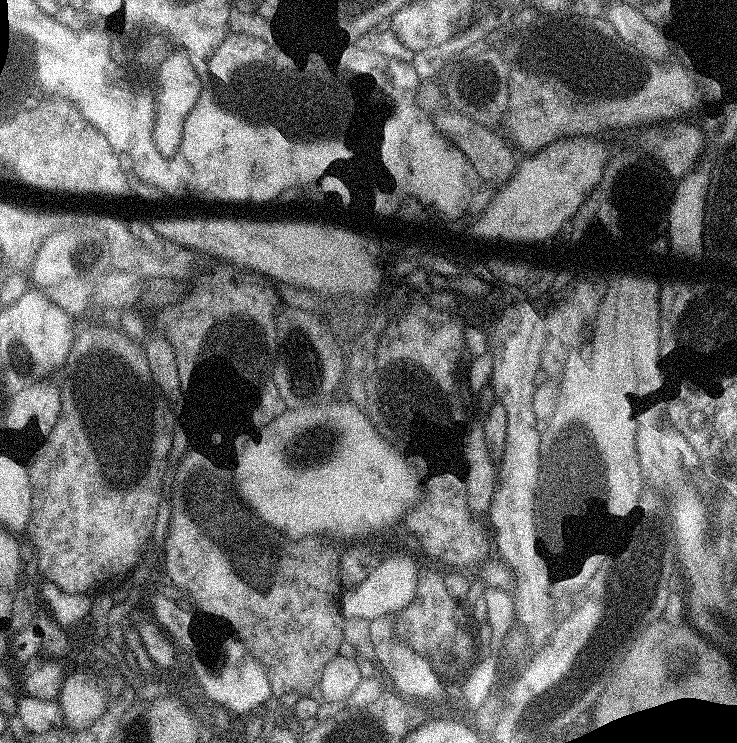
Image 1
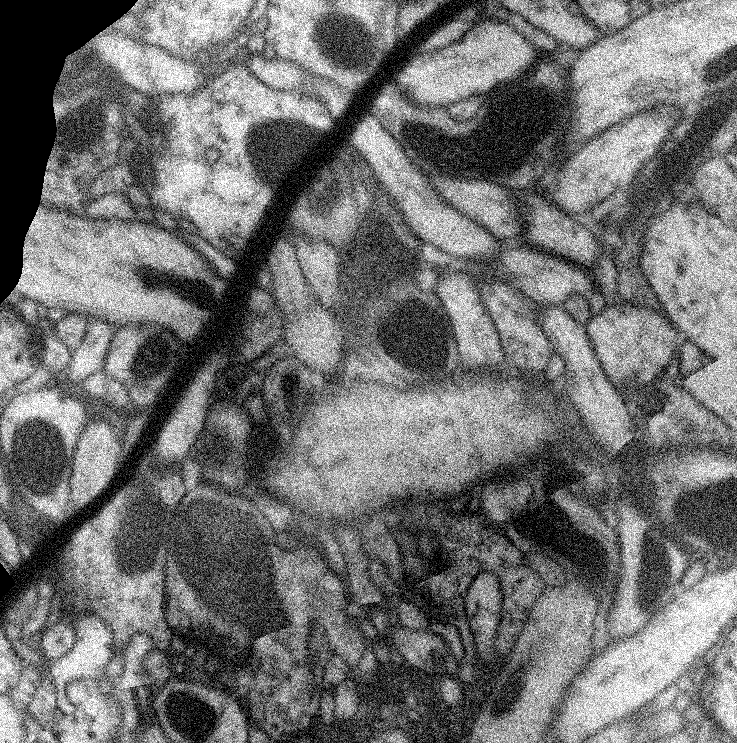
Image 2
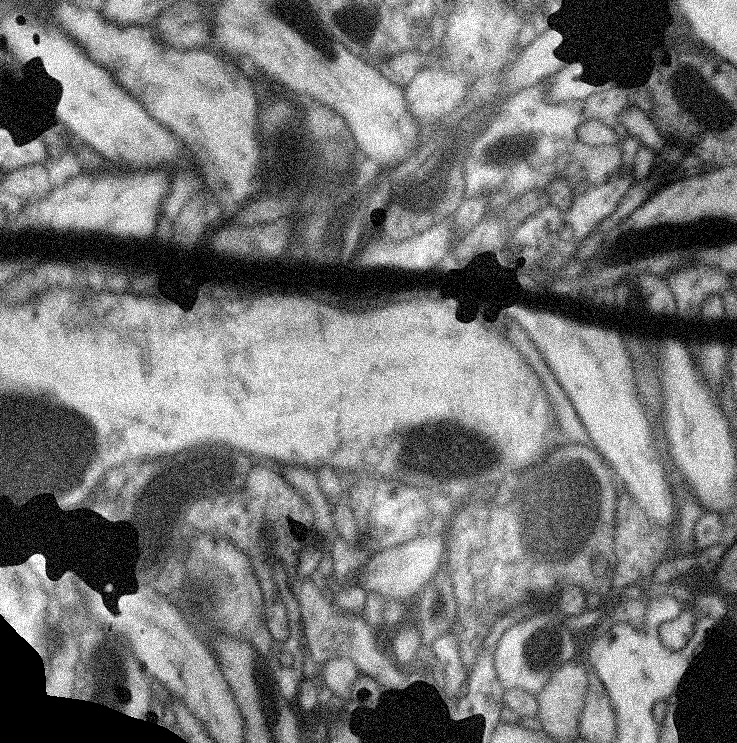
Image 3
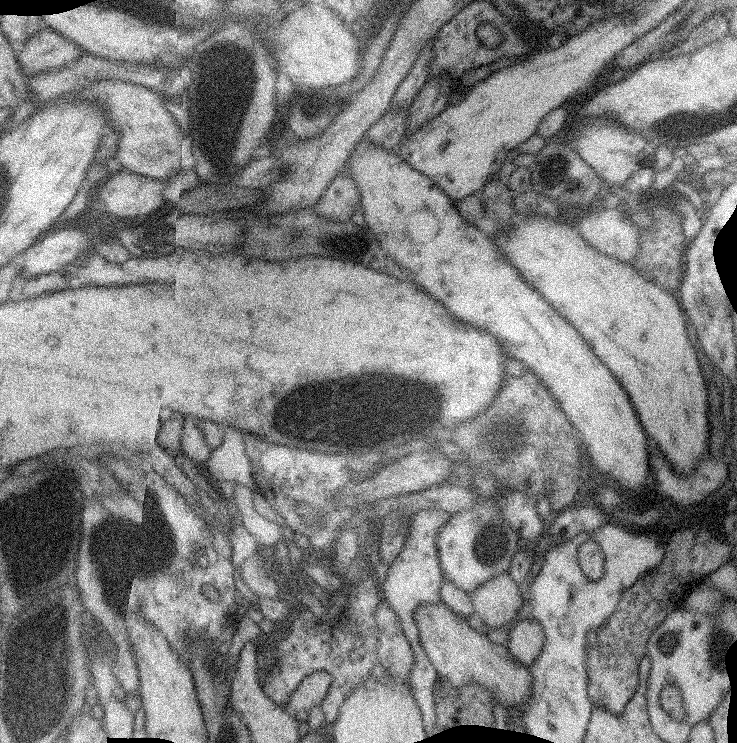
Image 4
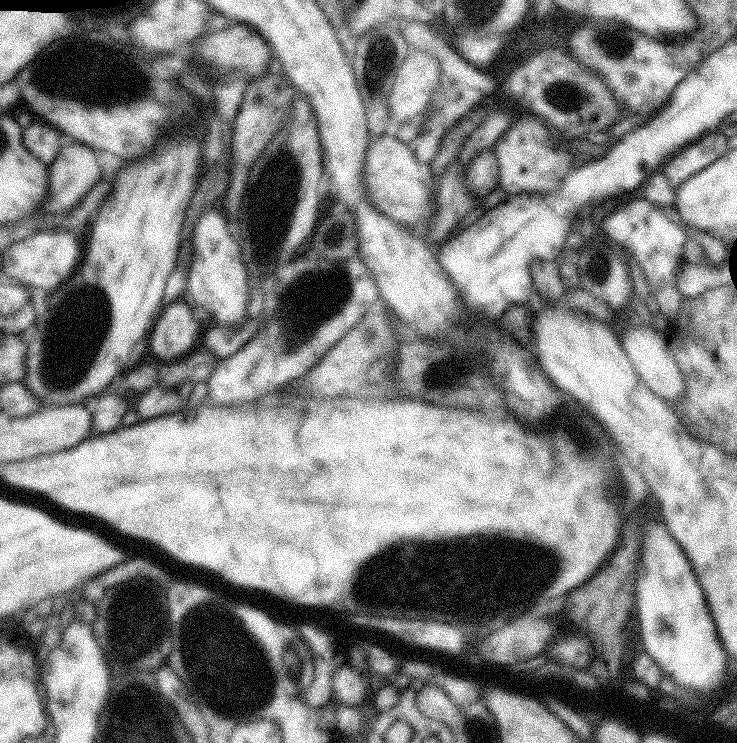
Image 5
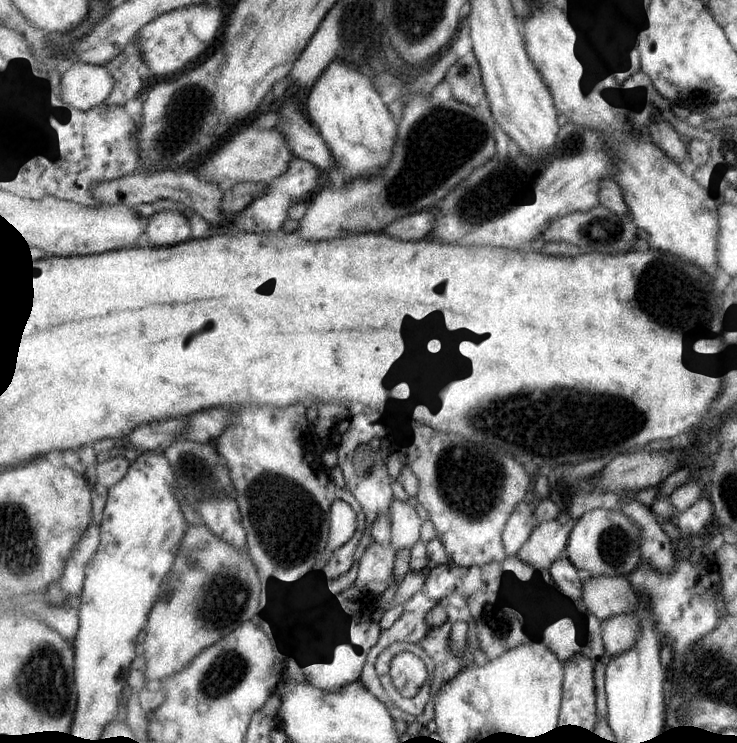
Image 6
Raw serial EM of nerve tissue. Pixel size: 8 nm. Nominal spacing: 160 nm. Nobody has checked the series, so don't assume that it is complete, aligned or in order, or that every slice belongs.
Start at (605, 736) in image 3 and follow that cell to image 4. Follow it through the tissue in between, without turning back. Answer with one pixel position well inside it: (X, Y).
(526, 643)

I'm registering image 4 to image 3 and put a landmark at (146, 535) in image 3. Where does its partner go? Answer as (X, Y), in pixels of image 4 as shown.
(55, 517)

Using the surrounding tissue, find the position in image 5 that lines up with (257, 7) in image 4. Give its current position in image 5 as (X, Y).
(298, 140)

